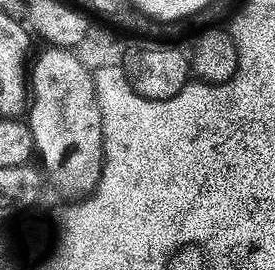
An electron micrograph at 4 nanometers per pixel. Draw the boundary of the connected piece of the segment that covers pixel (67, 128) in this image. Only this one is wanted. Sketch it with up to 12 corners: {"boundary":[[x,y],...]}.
{"boundary":[[74,51],[29,66],[25,121],[65,202],[102,172],[93,77]]}

